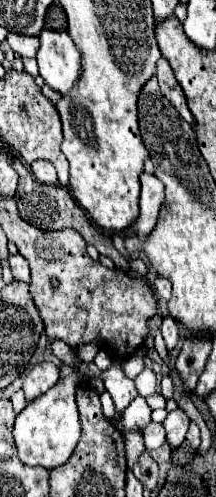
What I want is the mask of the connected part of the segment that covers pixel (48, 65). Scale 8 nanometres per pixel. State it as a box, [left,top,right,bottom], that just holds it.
[37,30,81,94]

